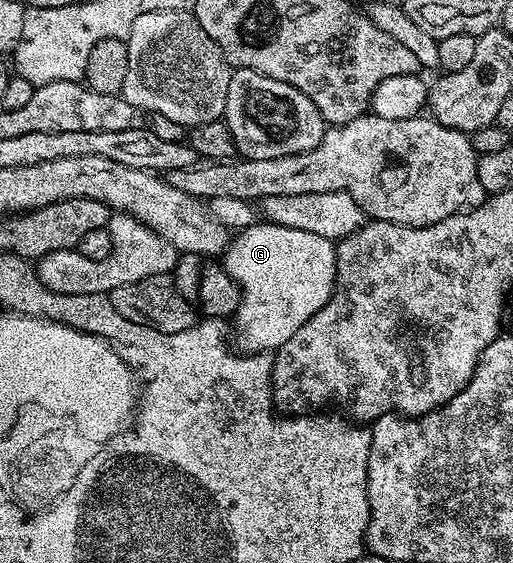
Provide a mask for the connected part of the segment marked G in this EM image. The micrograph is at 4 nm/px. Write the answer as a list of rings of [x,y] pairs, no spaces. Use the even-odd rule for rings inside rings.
[[[258,221],[252,227],[239,232],[231,240],[228,250],[222,256],[222,262],[226,273],[230,273],[232,280],[240,286],[240,304],[234,316],[234,322],[236,322],[234,343],[236,335],[237,345],[235,343],[235,346],[244,353],[275,353],[279,347],[286,345],[286,341],[290,341],[290,337],[294,337],[294,333],[298,333],[298,329],[302,329],[302,325],[306,325],[306,321],[310,321],[310,317],[314,317],[314,313],[318,313],[318,309],[322,309],[322,305],[326,305],[326,301],[330,301],[332,291],[336,287],[336,243],[326,237],[318,237],[318,233],[306,233],[302,229],[286,229],[286,225]]]

